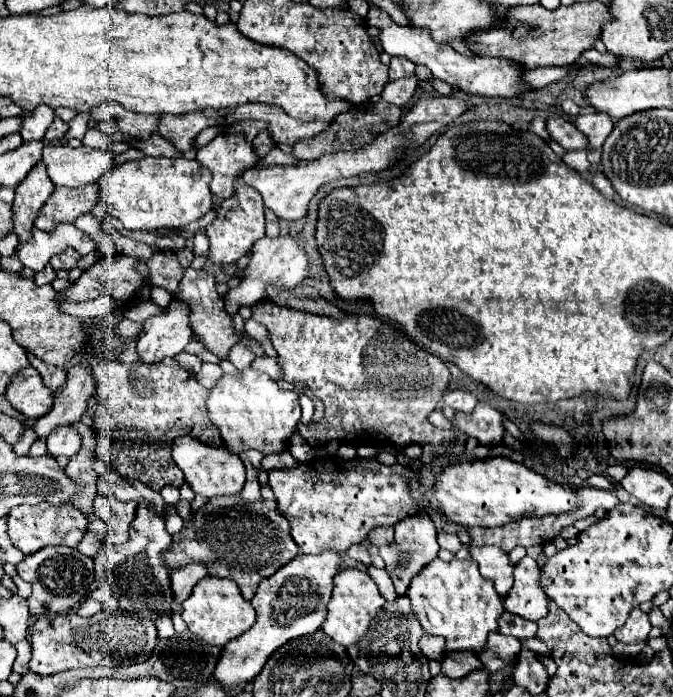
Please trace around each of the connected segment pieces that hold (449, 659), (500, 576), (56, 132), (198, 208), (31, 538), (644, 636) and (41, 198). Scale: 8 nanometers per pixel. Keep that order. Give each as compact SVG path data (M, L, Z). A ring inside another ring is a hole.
M474 652L446 654L440 664L442 664L442 674L446 674L448 678L462 678L468 672L482 668L482 664Z
M470 546L470 558L476 560L480 574L494 582L496 592L500 596L506 596L508 590L512 588L512 570L516 566L514 562L510 562L508 554L500 552L500 548L496 546L484 546L484 548Z
M54 118L54 122L50 124L50 128L46 130L46 140L50 142L50 140L54 140L54 138L62 138L64 136L64 132L68 130L68 124L62 120L62 118Z
M152 158L116 164L108 182L108 214L118 218L128 230L178 230L212 208L212 192L208 188L210 172L196 160L186 158Z
M42 502L38 506L16 506L10 510L8 516L8 536L16 548L20 548L24 554L34 554L44 546L50 544L62 544L76 548L78 542L84 538L88 526L88 518L76 510L76 508L56 508L48 502Z
M634 608L630 612L630 618L626 620L626 624L614 632L618 642L624 644L634 644L634 642L646 642L648 640L648 632L650 632L650 620L648 614L642 612L640 608Z
M40 160L30 174L16 186L16 198L14 198L14 232L18 234L20 242L28 240L32 236L34 220L44 206L44 202L54 192L52 180L48 180L48 174L44 172L44 162Z

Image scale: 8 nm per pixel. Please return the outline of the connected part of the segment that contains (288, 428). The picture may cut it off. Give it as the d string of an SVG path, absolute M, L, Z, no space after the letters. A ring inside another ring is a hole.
M246 368L240 378L222 376L208 398L208 416L222 432L224 448L232 454L258 450L266 454L278 454L288 448L290 436L298 430L300 402L294 392L282 392L278 384L258 370Z

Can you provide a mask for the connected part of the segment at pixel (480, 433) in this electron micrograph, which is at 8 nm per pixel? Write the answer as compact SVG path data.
M478 404L470 414L456 412L452 424L460 428L466 436L476 438L482 446L500 446L504 438L504 416L488 406Z

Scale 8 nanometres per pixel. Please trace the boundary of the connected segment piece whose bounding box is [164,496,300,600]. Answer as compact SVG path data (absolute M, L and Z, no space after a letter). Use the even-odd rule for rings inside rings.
M218 496L210 498L202 510L194 514L190 528L174 536L172 548L164 552L164 562L170 570L190 562L204 562L210 576L234 580L244 600L252 600L260 580L272 576L280 566L298 554L300 548L296 548L296 542L290 536L290 524L276 510L274 500L248 502L240 496Z

